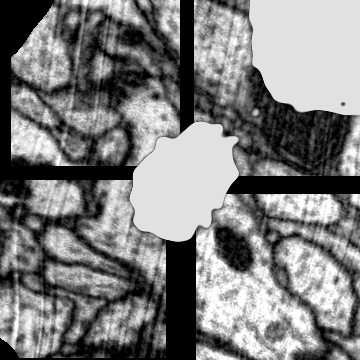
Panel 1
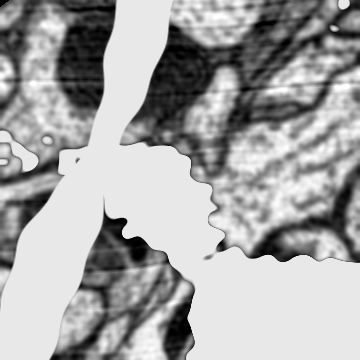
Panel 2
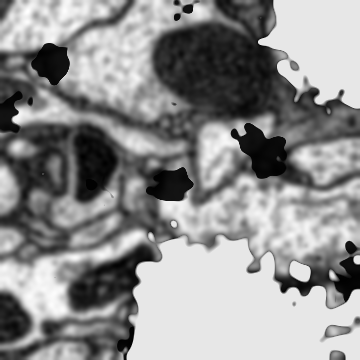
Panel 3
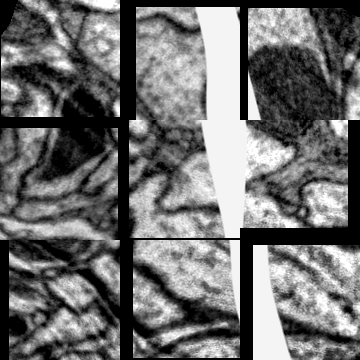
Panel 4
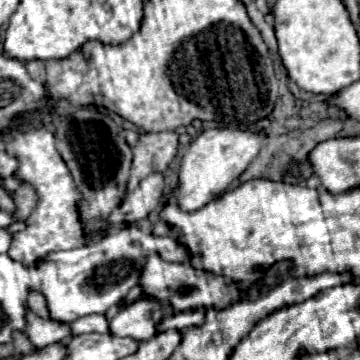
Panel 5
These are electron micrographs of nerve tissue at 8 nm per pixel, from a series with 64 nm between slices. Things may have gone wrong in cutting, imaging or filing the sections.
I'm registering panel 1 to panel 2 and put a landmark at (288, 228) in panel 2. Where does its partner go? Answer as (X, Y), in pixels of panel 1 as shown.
(139, 278)

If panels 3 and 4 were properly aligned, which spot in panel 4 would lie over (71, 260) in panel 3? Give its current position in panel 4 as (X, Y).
(4, 224)

